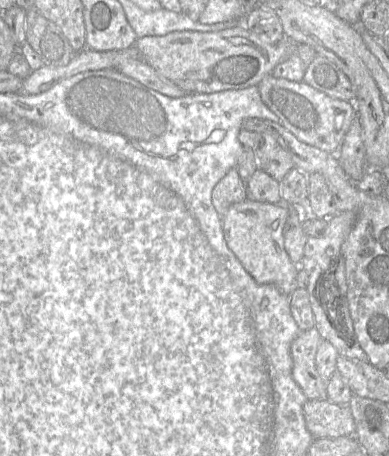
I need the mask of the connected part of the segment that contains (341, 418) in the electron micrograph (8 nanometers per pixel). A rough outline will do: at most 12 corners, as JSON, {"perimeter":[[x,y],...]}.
{"perimeter":[[308,399],[303,411],[314,438],[355,434],[348,405]]}

